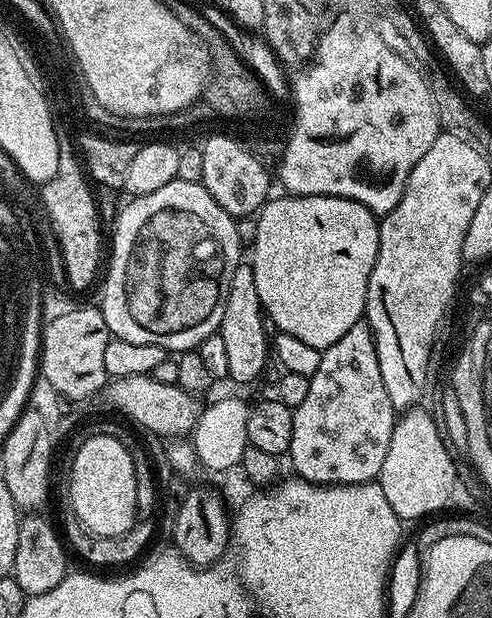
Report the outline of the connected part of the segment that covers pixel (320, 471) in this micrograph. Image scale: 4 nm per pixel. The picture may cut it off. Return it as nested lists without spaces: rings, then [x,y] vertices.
[[[361,322],[350,326],[334,346],[323,349],[318,362],[318,370],[308,377],[310,391],[306,394],[302,406],[298,406],[292,413],[293,416],[293,436],[290,438],[287,450],[287,459],[292,459],[292,468],[297,477],[301,480],[308,480],[311,484],[367,484],[375,481],[382,470],[382,462],[386,462],[386,450],[390,446],[390,438],[394,434],[394,426],[398,419],[398,410],[390,402],[390,394],[386,394],[386,386],[382,382],[382,370],[378,370],[378,352],[376,343],[372,338],[372,331],[368,329],[367,323]]]

